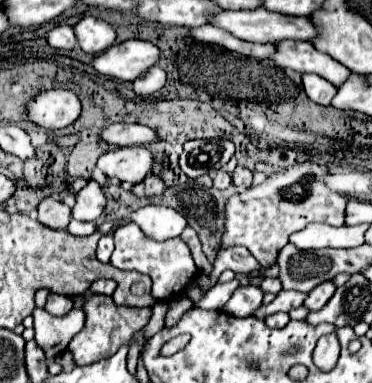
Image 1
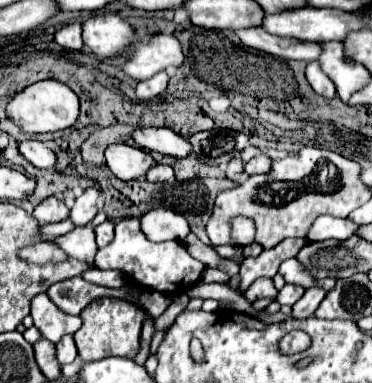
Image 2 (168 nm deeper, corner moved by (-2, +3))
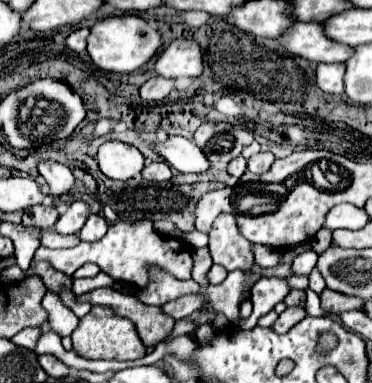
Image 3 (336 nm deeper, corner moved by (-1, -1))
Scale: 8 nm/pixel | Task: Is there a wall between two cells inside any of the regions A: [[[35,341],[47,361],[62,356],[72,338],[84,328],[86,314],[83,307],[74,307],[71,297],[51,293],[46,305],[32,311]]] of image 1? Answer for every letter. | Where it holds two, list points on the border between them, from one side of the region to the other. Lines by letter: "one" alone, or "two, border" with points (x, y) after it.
A: two, border (42, 307), (52, 314), (63, 314), (73, 307)

